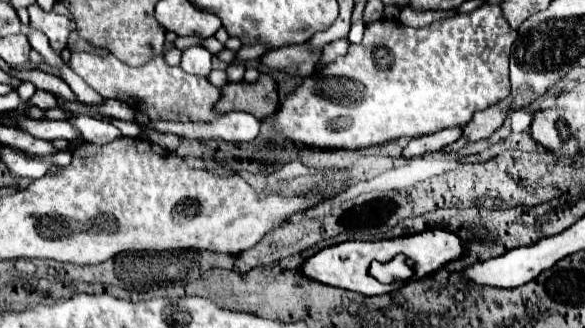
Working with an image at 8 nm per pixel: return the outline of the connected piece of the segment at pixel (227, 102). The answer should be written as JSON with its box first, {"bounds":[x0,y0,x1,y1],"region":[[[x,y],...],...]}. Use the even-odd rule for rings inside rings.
{"bounds":[214,73,278,119],"region":[[[262,73],[256,83],[228,83],[222,87],[222,101],[214,106],[214,111],[244,111],[256,119],[266,119],[276,111],[278,105],[278,85],[268,75]]]}

